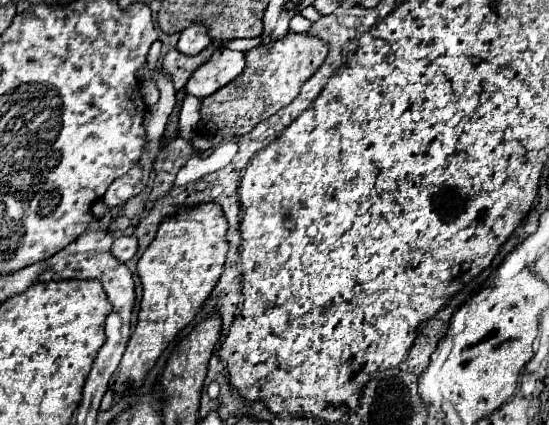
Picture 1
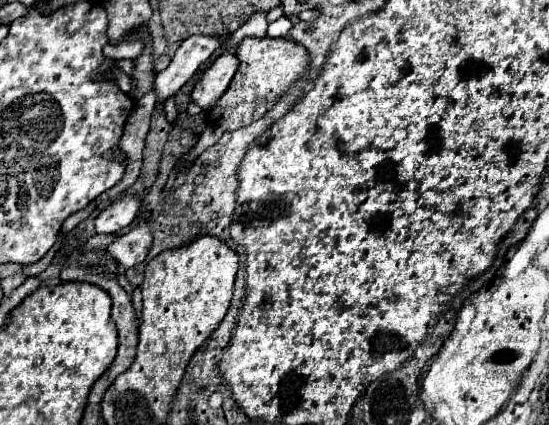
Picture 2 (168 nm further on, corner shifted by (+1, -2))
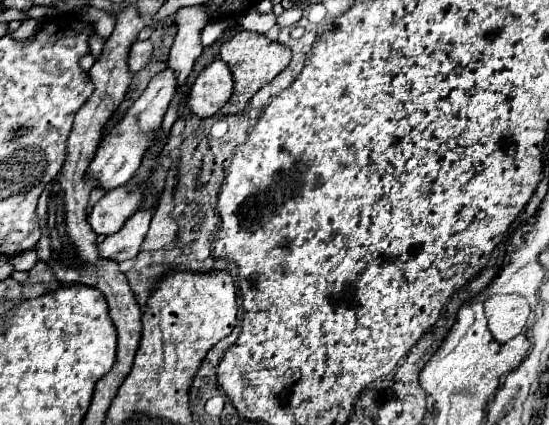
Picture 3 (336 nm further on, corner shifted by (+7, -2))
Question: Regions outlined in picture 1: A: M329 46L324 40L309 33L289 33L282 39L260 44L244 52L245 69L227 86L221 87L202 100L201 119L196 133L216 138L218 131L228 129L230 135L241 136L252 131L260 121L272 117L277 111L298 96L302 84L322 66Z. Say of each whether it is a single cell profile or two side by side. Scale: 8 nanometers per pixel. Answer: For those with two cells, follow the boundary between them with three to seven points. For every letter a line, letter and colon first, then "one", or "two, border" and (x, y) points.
A: one

